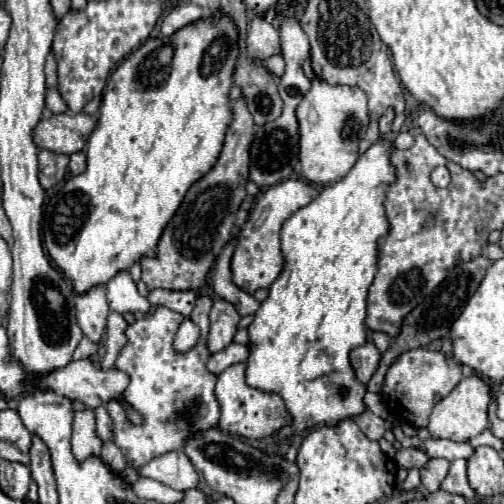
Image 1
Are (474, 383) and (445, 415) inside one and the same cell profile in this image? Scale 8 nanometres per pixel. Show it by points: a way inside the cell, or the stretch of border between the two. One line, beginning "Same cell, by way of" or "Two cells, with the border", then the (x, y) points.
Same cell, by way of (463, 388), (458, 399)

